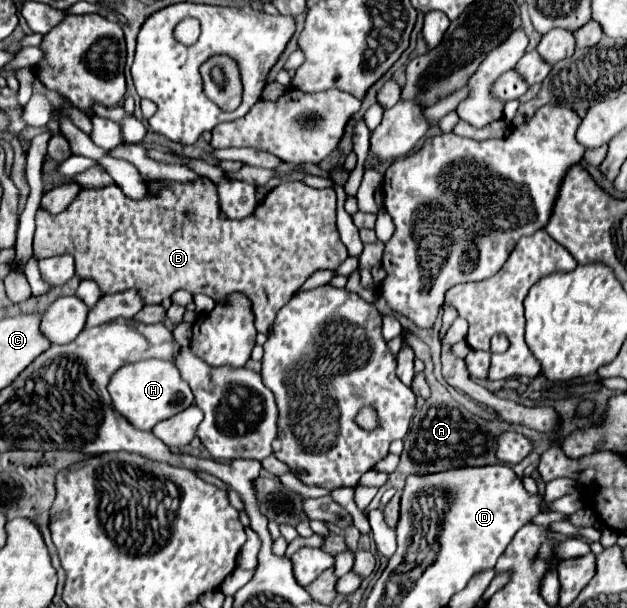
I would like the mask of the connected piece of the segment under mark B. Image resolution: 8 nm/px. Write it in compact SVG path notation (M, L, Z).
M200 176L192 184L164 182L168 186L162 192L148 194L140 202L124 196L118 186L108 186L102 190L82 190L68 210L58 216L38 210L34 256L70 254L76 260L76 274L82 280L96 280L104 294L136 288L146 304L160 304L176 290L206 294L214 302L226 304L230 294L240 292L250 300L256 330L266 336L272 330L278 310L290 302L316 270L334 270L348 258L336 230L336 192L332 188L316 190L302 182L284 182L268 192L252 216L230 220L220 212L218 192L208 178Z

